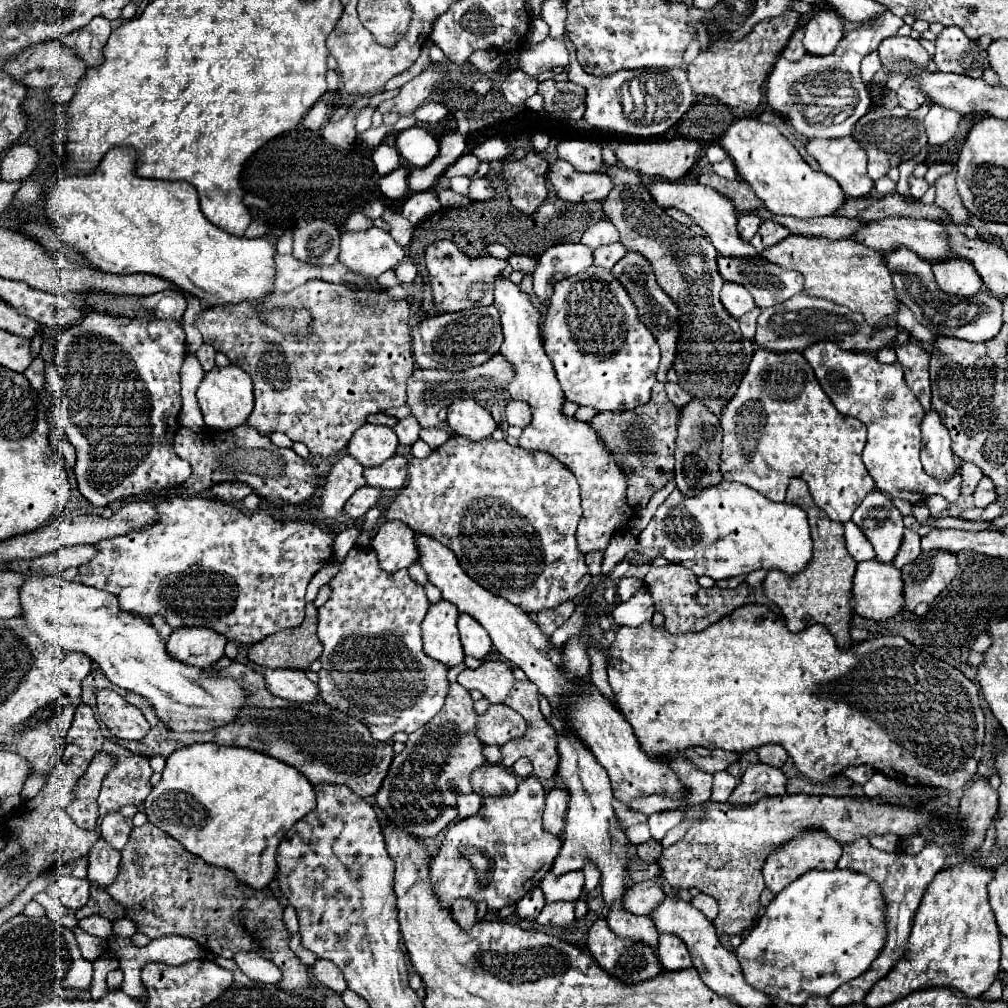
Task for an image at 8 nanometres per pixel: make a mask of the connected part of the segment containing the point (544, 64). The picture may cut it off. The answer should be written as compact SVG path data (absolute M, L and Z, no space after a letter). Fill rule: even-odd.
M565 36L545 38L539 44L525 44L521 50L521 70L529 76L537 76L549 68L567 68L569 50L565 44Z

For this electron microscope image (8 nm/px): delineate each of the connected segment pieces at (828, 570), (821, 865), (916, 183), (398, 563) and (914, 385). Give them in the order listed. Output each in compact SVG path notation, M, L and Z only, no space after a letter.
M793 478L789 482L787 502L801 506L809 516L809 526L813 536L813 558L809 562L809 568L795 576L787 576L779 570L771 570L763 582L763 594L781 610L783 620L791 632L801 632L813 624L823 624L835 636L839 648L849 648L853 644L849 636L851 618L853 618L851 588L853 588L857 562L845 548L843 524L827 518L827 514L813 502L807 484L799 478Z
M807 832L807 836L799 836L799 840L791 840L791 844L777 848L767 858L767 864L763 868L765 884L777 896L785 886L789 886L793 880L797 880L801 874L809 870L835 870L839 858L841 858L841 846L835 844L835 840L831 840L829 836L819 836L819 832Z
M909 176L909 186L911 186L911 196L915 200L919 200L927 192L927 188L929 188L925 178L915 178L915 176Z
M399 520L385 522L377 530L371 546L375 552L379 552L379 564L387 572L407 568L419 560L415 532Z
M917 344L895 346L897 362L903 366L905 382L915 392L923 408L931 408L931 390L929 390L929 354Z

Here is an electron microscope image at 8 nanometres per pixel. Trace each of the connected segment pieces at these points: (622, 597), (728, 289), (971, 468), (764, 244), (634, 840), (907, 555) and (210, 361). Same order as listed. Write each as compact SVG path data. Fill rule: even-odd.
M623 576L619 580L619 586L617 586L617 602L625 602L629 596L635 594L635 590L639 590L643 586L643 580L639 578L633 578L633 576Z
M723 284L719 298L721 298L725 310L731 316L735 316L735 320L741 318L745 312L749 312L755 306L755 302L751 300L751 294L741 284Z
M963 462L963 484L961 484L961 494L973 494L977 484L983 478L983 472L979 468L975 468L975 464L971 462Z
M765 220L759 228L759 232L753 236L751 244L753 248L761 254L765 248L771 248L773 244L779 244L781 240L785 240L789 236L787 228L781 228L781 224L775 224L771 220Z
M635 824L631 826L629 830L626 830L626 835L629 842L634 846L639 846L647 840L651 840L651 834L649 834L649 826L647 824Z
M905 530L903 534L903 542L901 542L901 548L893 560L893 564L897 568L903 568L905 564L909 564L911 560L915 560L919 554L921 554L921 548L919 548L919 534L913 532L913 530Z
M203 344L203 346L195 352L195 356L199 358L199 362L201 362L201 366L203 366L203 372L209 372L211 368L215 368L215 350L213 350L211 346Z

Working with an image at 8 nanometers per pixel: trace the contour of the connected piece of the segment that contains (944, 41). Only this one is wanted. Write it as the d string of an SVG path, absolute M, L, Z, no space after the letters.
M947 26L935 40L937 52L933 56L939 72L955 72L969 78L981 78L989 68L987 50L965 36L961 28Z

